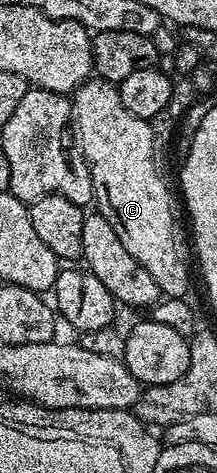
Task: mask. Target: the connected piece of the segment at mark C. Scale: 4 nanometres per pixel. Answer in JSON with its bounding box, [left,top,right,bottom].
[71,79,189,298]

